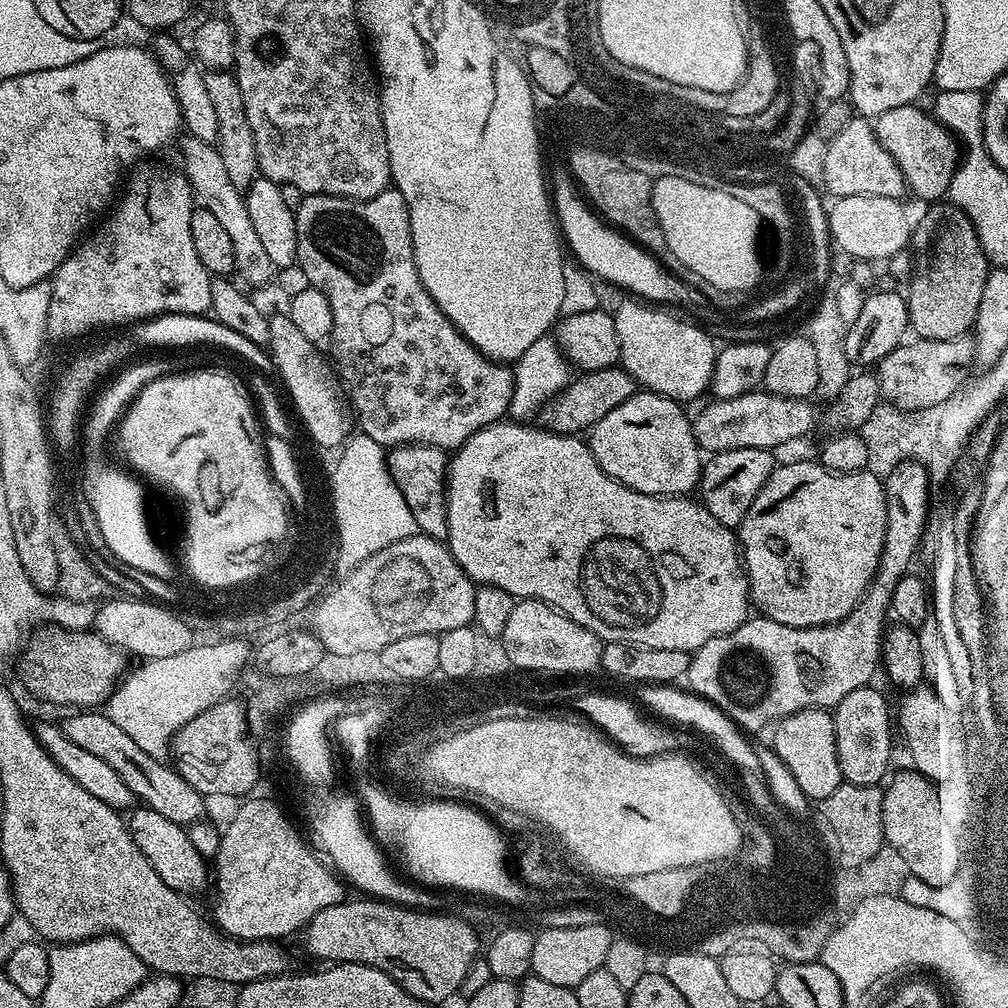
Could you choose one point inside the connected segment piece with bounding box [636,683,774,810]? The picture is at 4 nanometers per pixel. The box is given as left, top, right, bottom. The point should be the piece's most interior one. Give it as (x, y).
(683, 704)

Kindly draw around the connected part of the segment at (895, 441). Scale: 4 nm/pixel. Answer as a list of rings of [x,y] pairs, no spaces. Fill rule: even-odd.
[[[960,392],[952,395],[946,402],[916,411],[903,412],[900,408],[880,402],[858,429],[867,446],[866,470],[880,479],[887,479],[898,465],[923,450],[924,440],[932,440],[950,452],[957,451],[984,419],[980,412],[960,404]]]

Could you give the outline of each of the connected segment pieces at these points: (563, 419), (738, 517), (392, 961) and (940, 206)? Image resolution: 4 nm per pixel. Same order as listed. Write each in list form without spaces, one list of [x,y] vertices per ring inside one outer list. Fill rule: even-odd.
[[[622,366],[603,368],[597,372],[589,372],[579,377],[581,380],[573,379],[563,388],[557,396],[552,397],[538,413],[538,420],[543,427],[550,432],[563,432],[565,434],[580,434],[591,429],[614,406],[622,406],[626,398],[630,398],[637,392],[636,380]]]
[[[743,448],[742,450],[726,450],[709,455],[700,469],[698,496],[706,510],[718,518],[720,524],[733,530],[739,529],[746,518],[750,506],[754,506],[754,498],[766,486],[773,468],[777,467],[773,453],[766,448]]]
[[[345,898],[340,904],[326,906],[303,929],[304,948],[312,956],[324,960],[320,962],[339,962],[341,964],[369,964],[394,978],[414,998],[426,1001],[429,1006],[436,1006],[439,1000],[448,1000],[459,993],[462,978],[466,978],[466,970],[478,958],[482,948],[482,940],[476,937],[471,923],[460,916],[445,914],[443,911],[417,910],[414,907],[401,907],[387,903],[381,899]]]
[[[936,202],[920,224],[915,225],[910,241],[910,252],[914,257],[912,274],[907,281],[906,299],[908,302],[908,322],[913,333],[925,340],[959,340],[964,332],[973,327],[978,314],[978,302],[982,302],[982,286],[990,271],[990,263],[985,256],[978,234],[970,218],[962,209],[951,202]]]

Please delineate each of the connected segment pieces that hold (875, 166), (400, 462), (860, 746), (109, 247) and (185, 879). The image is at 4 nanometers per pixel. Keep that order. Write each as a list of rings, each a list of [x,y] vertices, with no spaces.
[[[853,118],[842,126],[842,134],[830,142],[824,159],[822,184],[828,187],[829,197],[885,196],[903,201],[906,196],[904,175],[890,158],[886,146],[878,142],[873,121],[868,118]]]
[[[401,444],[387,453],[387,462],[389,474],[402,492],[406,505],[410,506],[419,531],[425,536],[443,541],[448,534],[446,473],[450,463],[449,453],[429,444]]]
[[[865,686],[846,694],[846,698],[836,704],[834,715],[841,777],[850,784],[879,785],[880,779],[889,775],[888,763],[892,760],[894,712],[888,709],[887,698],[876,686]]]
[[[144,162],[131,169],[132,177],[129,180],[127,177],[123,189],[124,197],[123,192],[119,197],[120,205],[118,200],[103,217],[104,225],[96,233],[93,231],[87,238],[81,239],[52,273],[52,301],[46,318],[49,341],[79,341],[97,330],[132,326],[157,316],[203,316],[209,311],[213,277],[209,276],[206,266],[202,266],[194,250],[194,238],[190,238],[190,218],[194,211],[192,188],[183,171],[176,169],[175,172],[172,168],[148,163],[152,162]]]
[[[147,806],[137,807],[132,814],[126,820],[128,828],[134,833],[142,854],[146,854],[150,866],[154,866],[158,878],[162,878],[166,886],[181,894],[189,894],[188,892],[200,892],[210,884],[209,861],[194,846],[185,825],[170,822],[170,818],[162,818],[162,814]]]

